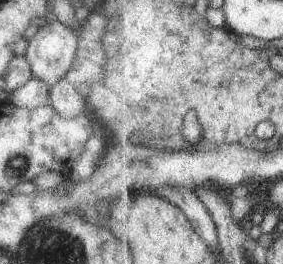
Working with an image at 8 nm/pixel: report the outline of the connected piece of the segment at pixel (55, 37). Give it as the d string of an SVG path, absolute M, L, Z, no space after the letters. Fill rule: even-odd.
M45 21L29 39L25 52L22 54L29 65L31 77L47 83L47 86L54 85L64 78L73 62L77 39L78 33L72 28L68 28L65 23Z

